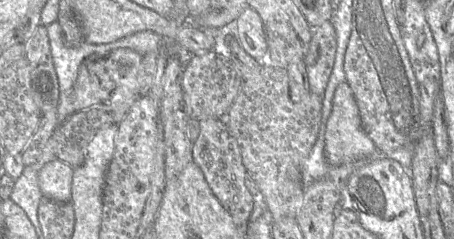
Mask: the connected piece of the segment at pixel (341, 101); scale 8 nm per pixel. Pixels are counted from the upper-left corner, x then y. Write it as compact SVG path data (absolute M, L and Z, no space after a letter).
M348 82L340 83L335 90L332 111L326 125L324 147L326 161L331 165L338 166L361 158L368 158L375 150L373 141L363 129L353 91Z

